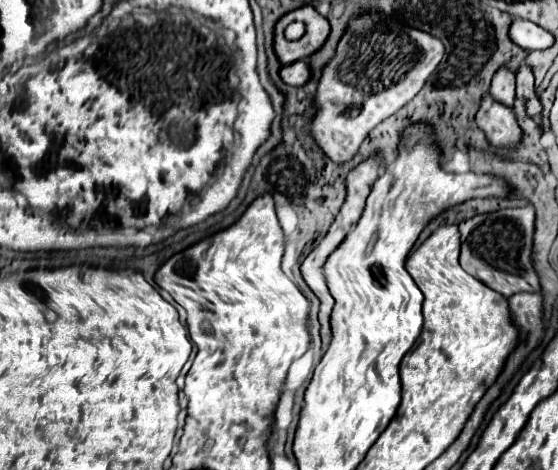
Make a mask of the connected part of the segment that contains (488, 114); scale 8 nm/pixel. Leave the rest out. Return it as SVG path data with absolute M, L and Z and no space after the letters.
M484 95L476 123L486 133L486 139L492 147L518 149L522 143L522 129L516 123L514 111L500 103L494 103L490 95Z

